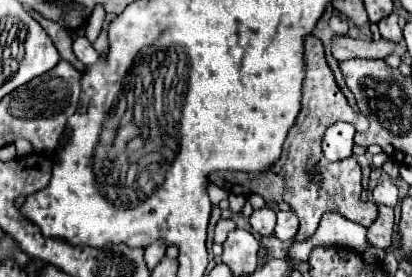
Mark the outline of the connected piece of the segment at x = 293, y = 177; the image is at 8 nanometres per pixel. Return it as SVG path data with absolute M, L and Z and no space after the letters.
M305 37L305 79L303 79L303 97L301 97L301 111L289 129L289 137L283 143L281 159L273 165L273 171L265 171L265 175L257 173L241 173L241 171L215 171L209 175L211 183L227 189L229 193L237 195L261 195L267 203L269 201L285 201L299 217L299 231L293 243L307 241L313 237L315 229L319 227L321 217L327 211L335 211L345 219L369 227L377 217L375 203L361 203L361 167L351 159L343 159L339 163L329 163L321 153L321 137L327 127L335 121L349 121L355 123L357 129L369 127L367 119L361 113L355 113L341 89L337 87L323 53L323 45L317 37Z

